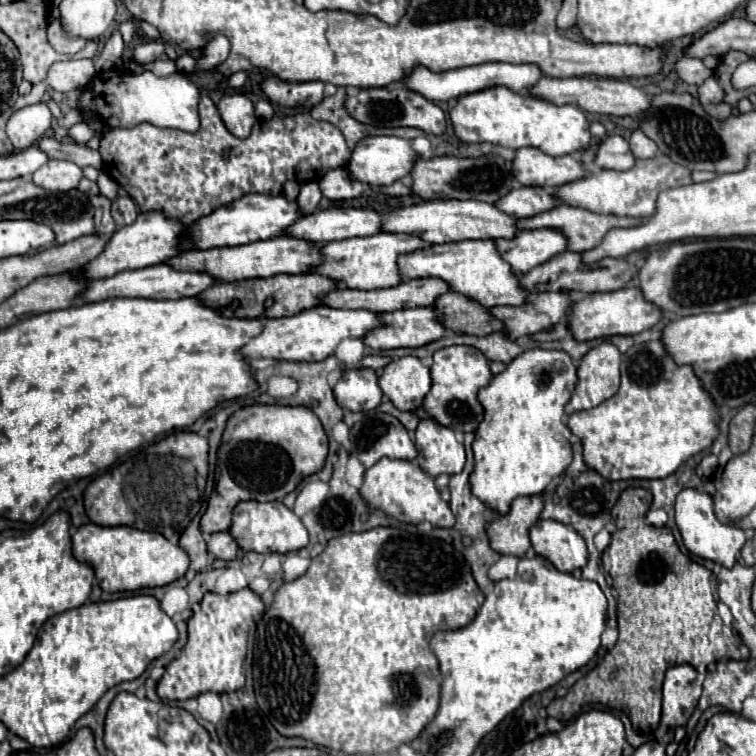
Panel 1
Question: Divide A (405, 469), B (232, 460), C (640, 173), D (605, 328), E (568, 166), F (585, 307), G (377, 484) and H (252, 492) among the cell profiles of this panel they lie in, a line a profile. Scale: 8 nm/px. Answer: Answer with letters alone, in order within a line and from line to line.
A G
B H
C
D F
E

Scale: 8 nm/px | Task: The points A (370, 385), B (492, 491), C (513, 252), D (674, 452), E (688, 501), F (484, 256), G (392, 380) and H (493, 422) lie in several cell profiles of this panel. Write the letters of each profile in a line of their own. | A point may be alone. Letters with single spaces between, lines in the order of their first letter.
A
B H
C
D
E
F
G

